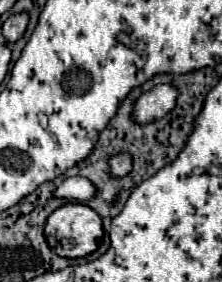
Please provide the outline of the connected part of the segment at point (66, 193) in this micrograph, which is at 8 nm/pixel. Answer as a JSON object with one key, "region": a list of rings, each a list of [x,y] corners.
{"region":[[[69,177],[57,187],[55,197],[87,203],[89,199],[95,197],[95,193],[97,193],[97,187],[89,179],[85,179],[85,177]]]}

